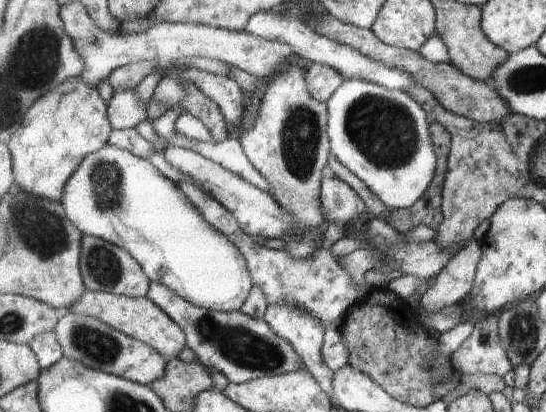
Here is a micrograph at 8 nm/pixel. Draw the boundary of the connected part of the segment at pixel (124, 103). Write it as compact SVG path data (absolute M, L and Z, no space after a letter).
M126 89L126 91L115 91L107 105L109 119L111 120L113 129L124 130L127 128L136 128L142 121L149 119L148 105L144 103L134 89Z

